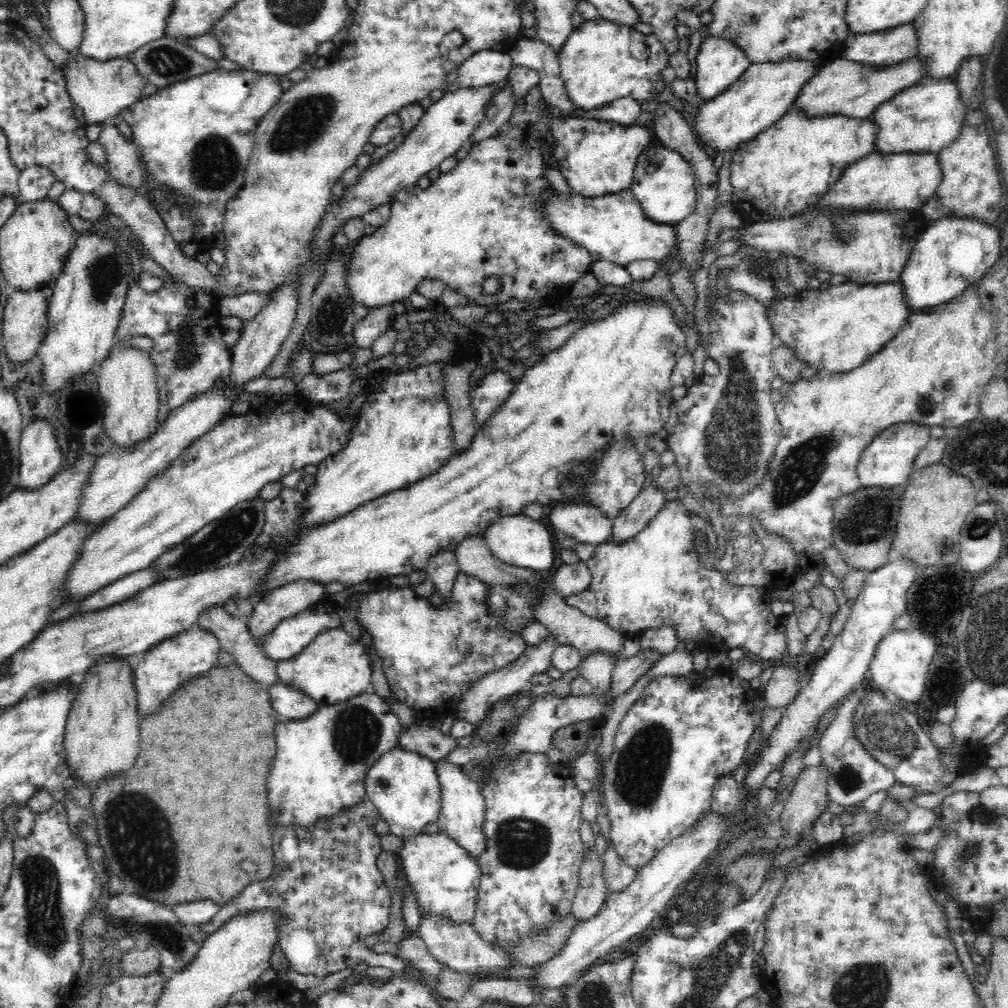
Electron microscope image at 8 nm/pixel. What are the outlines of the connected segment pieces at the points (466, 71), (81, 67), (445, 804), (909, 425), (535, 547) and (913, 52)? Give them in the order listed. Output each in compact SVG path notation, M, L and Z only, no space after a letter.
M486 49L469 56L457 68L457 82L462 88L498 84L513 69L509 53Z
M78 55L70 57L58 68L64 73L64 86L70 95L70 100L83 110L85 122L96 124L111 121L120 115L126 107L136 103L146 86L144 76L137 72L136 65L126 58L110 59L99 62L98 60L79 58Z
M446 758L435 762L437 778L441 784L441 811L438 812L437 825L440 833L447 834L455 840L464 851L472 857L480 857L486 849L486 841L482 832L485 819L485 799L481 788L465 774L459 765L448 763Z
M906 422L893 424L885 428L870 444L862 450L858 464L857 475L862 487L901 487L908 481L913 471L913 462L918 452L930 442L930 427L920 423Z
M522 514L504 516L491 523L485 531L482 532L485 537L488 548L492 554L501 560L504 564L510 564L520 568L530 568L535 572L548 572L554 560L552 553L556 541L539 521L533 520Z
M913 22L886 31L864 35L850 34L841 58L872 67L894 67L902 60L918 55L918 35Z

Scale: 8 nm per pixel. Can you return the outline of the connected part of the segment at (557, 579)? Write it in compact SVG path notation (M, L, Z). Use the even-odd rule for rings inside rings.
M586 562L566 564L552 574L552 584L563 598L584 592L591 585L591 572Z

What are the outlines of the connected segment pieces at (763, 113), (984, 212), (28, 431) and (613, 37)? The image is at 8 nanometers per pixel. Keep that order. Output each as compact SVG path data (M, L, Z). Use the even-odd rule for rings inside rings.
M786 59L780 63L751 64L734 84L696 110L695 136L700 136L712 150L736 149L740 143L758 136L790 111L803 85L822 68L824 64L816 60Z
M968 110L958 138L942 148L938 163L943 177L934 198L930 197L922 204L920 211L923 218L928 223L933 223L941 217L962 216L995 225L1001 210L999 204L1004 190L1000 182L1001 173L994 156L994 147L990 144L989 127L984 124L984 114L981 110Z
M30 420L19 442L19 486L40 488L49 483L64 466L62 452L56 444L54 430L46 420Z
M600 16L575 28L557 57L567 95L586 111L602 108L617 98L630 97L639 103L658 99L668 86L661 76L662 70L669 66L668 55L657 38ZM634 42L648 46L646 58L632 54Z

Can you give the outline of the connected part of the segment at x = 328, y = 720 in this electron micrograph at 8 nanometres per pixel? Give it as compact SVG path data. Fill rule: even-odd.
M372 690L350 697L348 700L342 700L342 702L336 704L318 705L318 710L314 712L313 716L307 719L280 722L280 724L276 726L276 746L278 746L278 752L276 752L276 758L274 758L274 766L270 768L270 774L268 774L268 782L266 782L266 786L268 786L268 804L270 804L272 816L276 816L282 826L300 824L300 827L312 830L314 826L324 826L319 825L319 823L328 821L330 818L336 818L338 814L344 814L346 810L352 810L352 808L360 804L363 799L366 799L365 776L367 770L386 752L389 752L394 749L394 746L398 745L398 739L402 730L403 728L398 718L392 713L385 699Z

